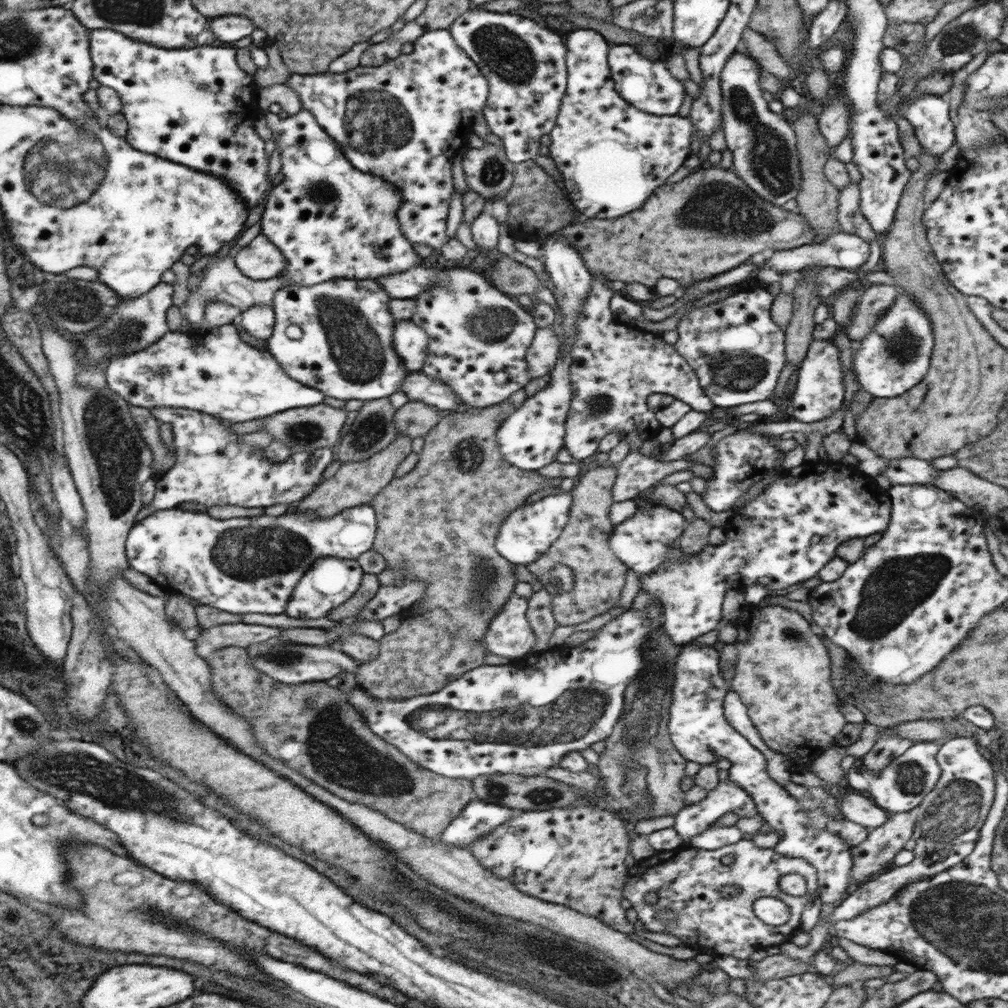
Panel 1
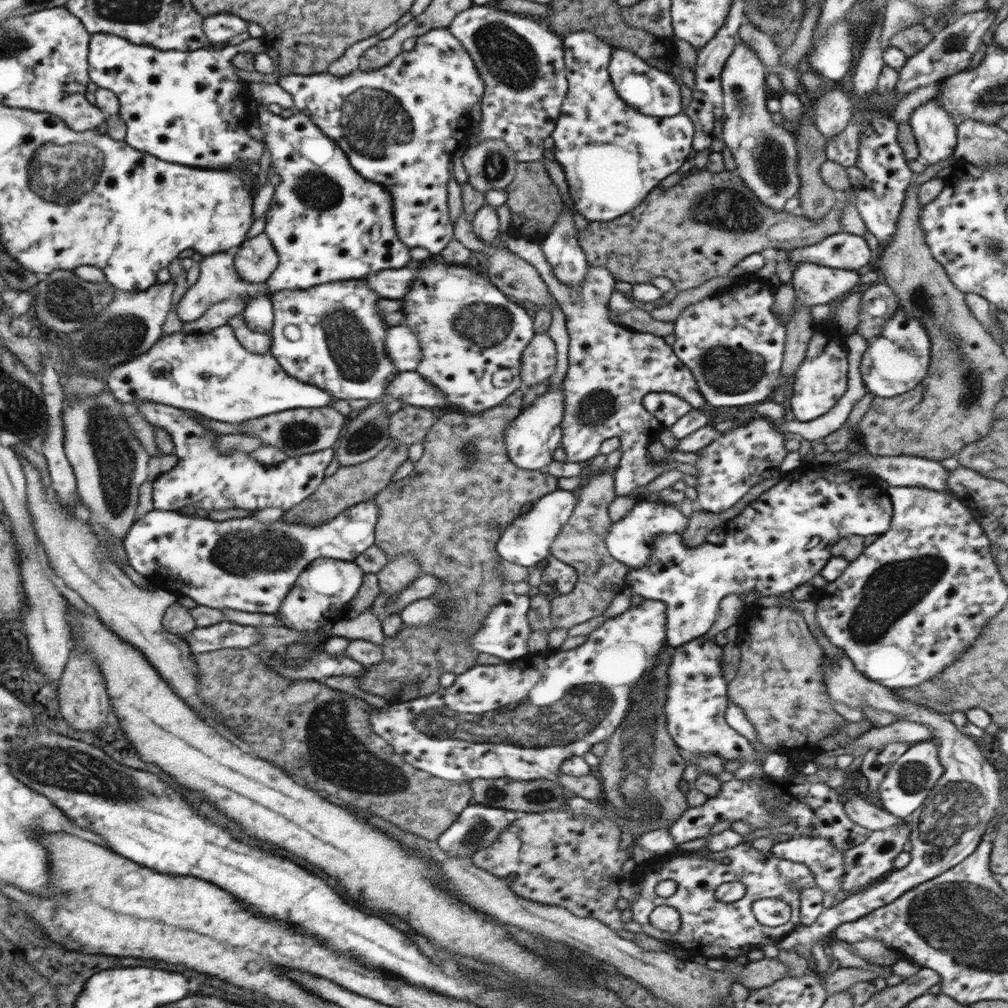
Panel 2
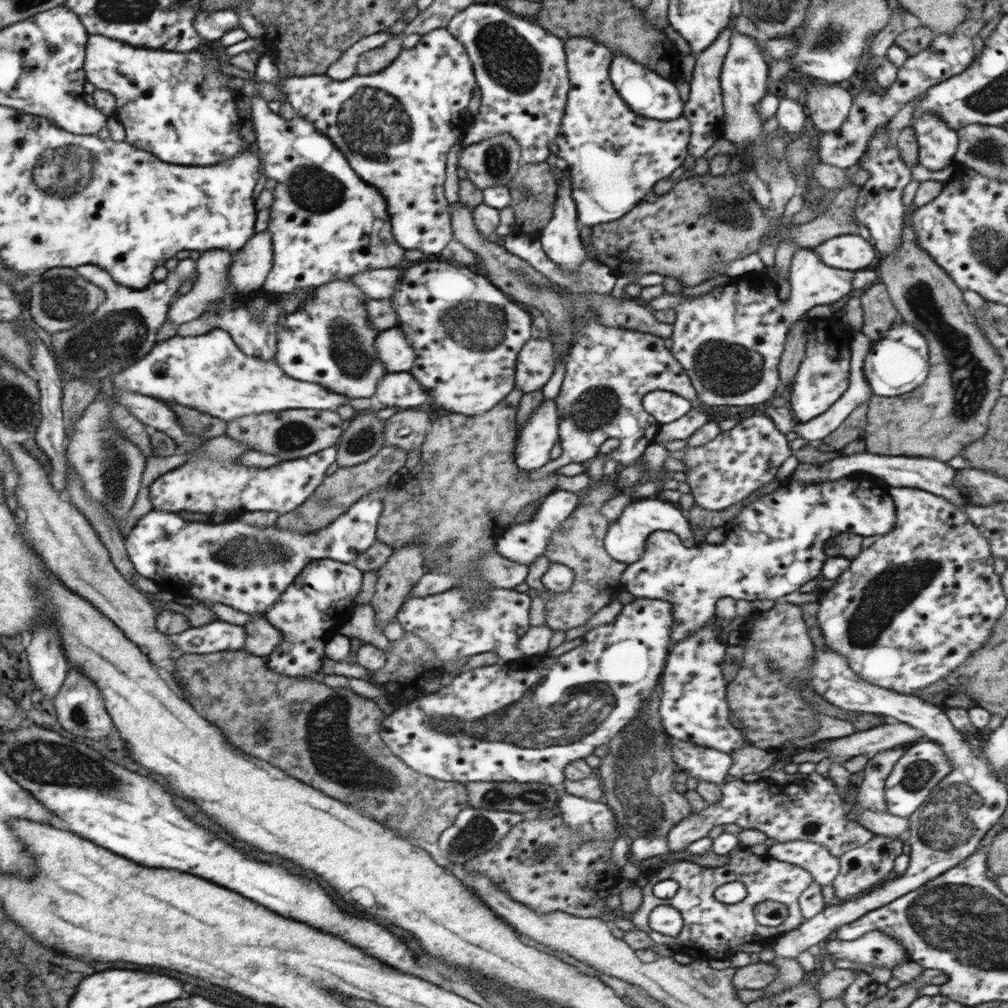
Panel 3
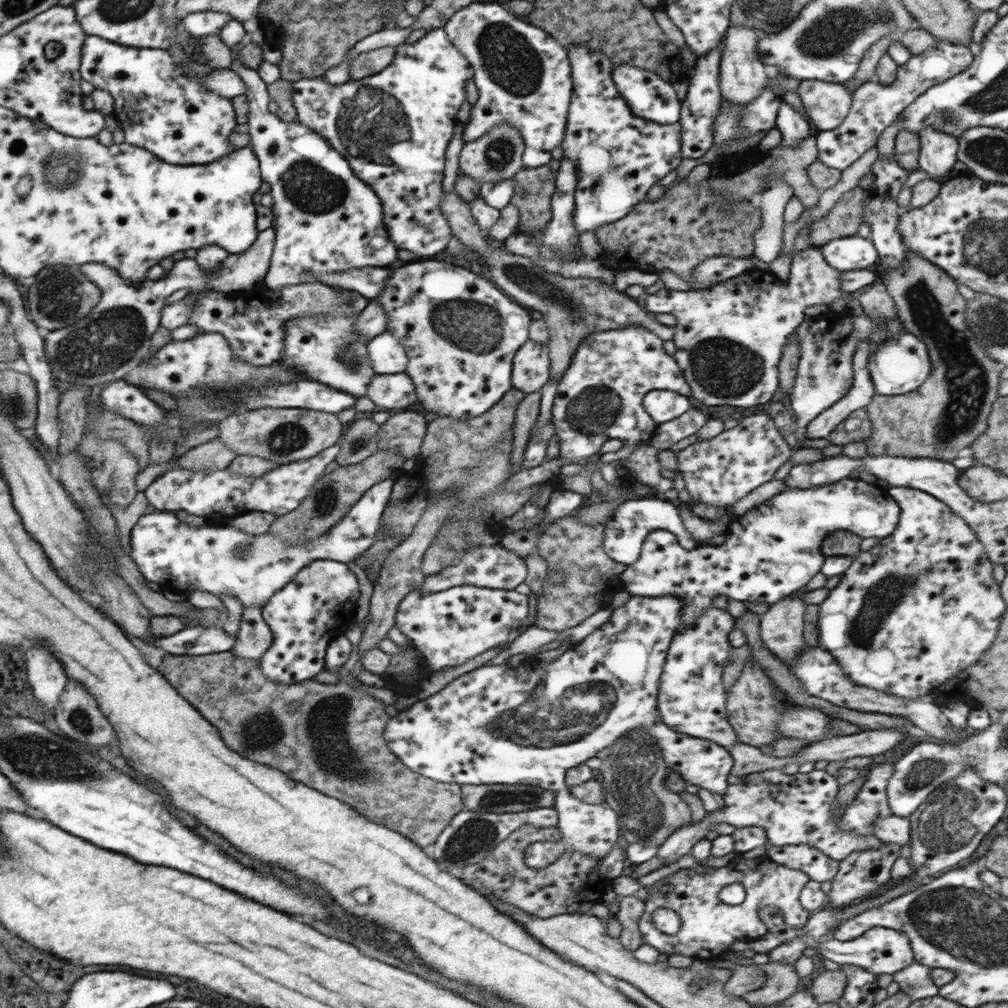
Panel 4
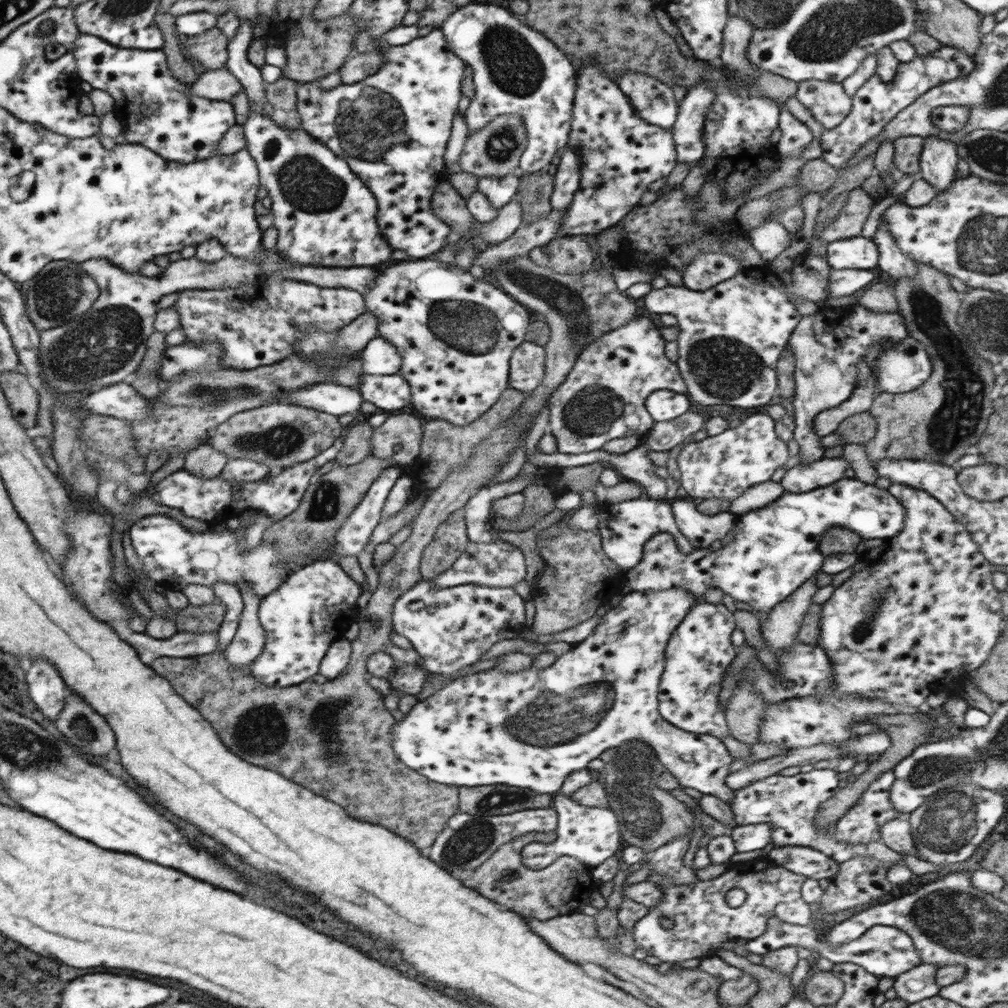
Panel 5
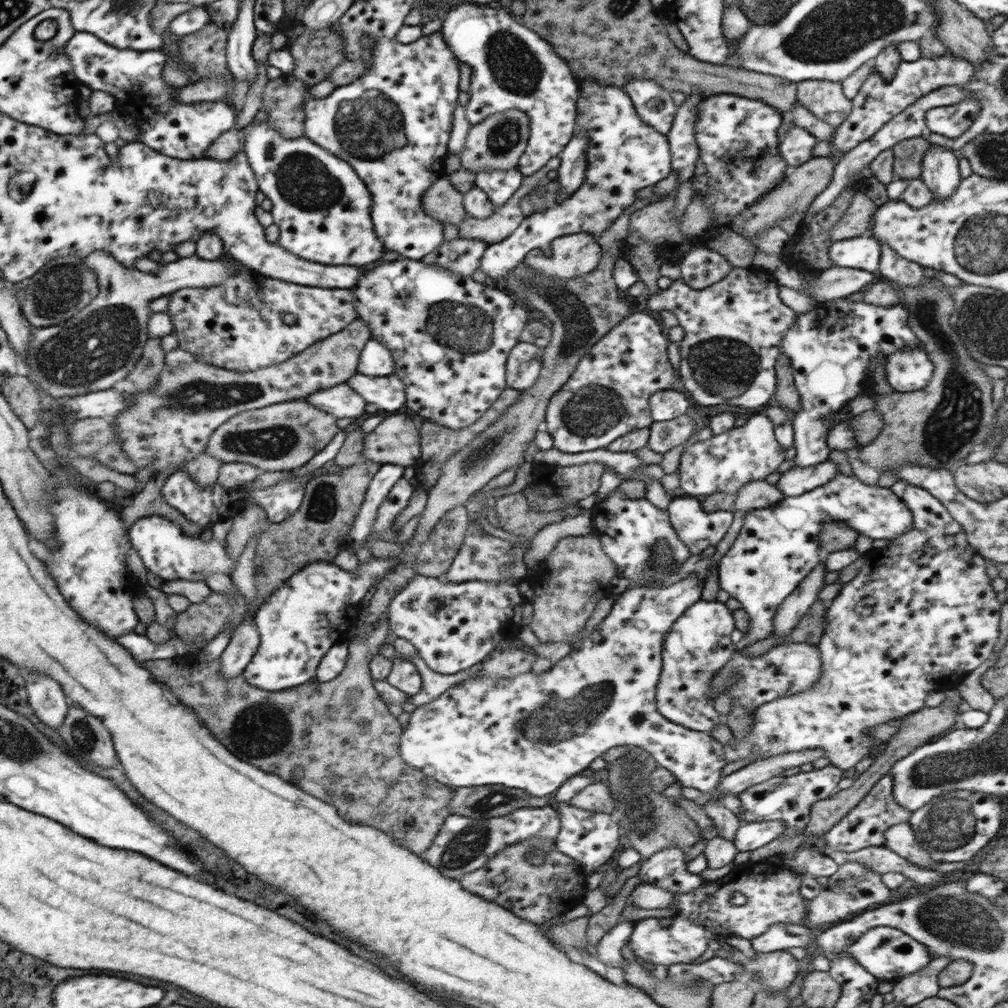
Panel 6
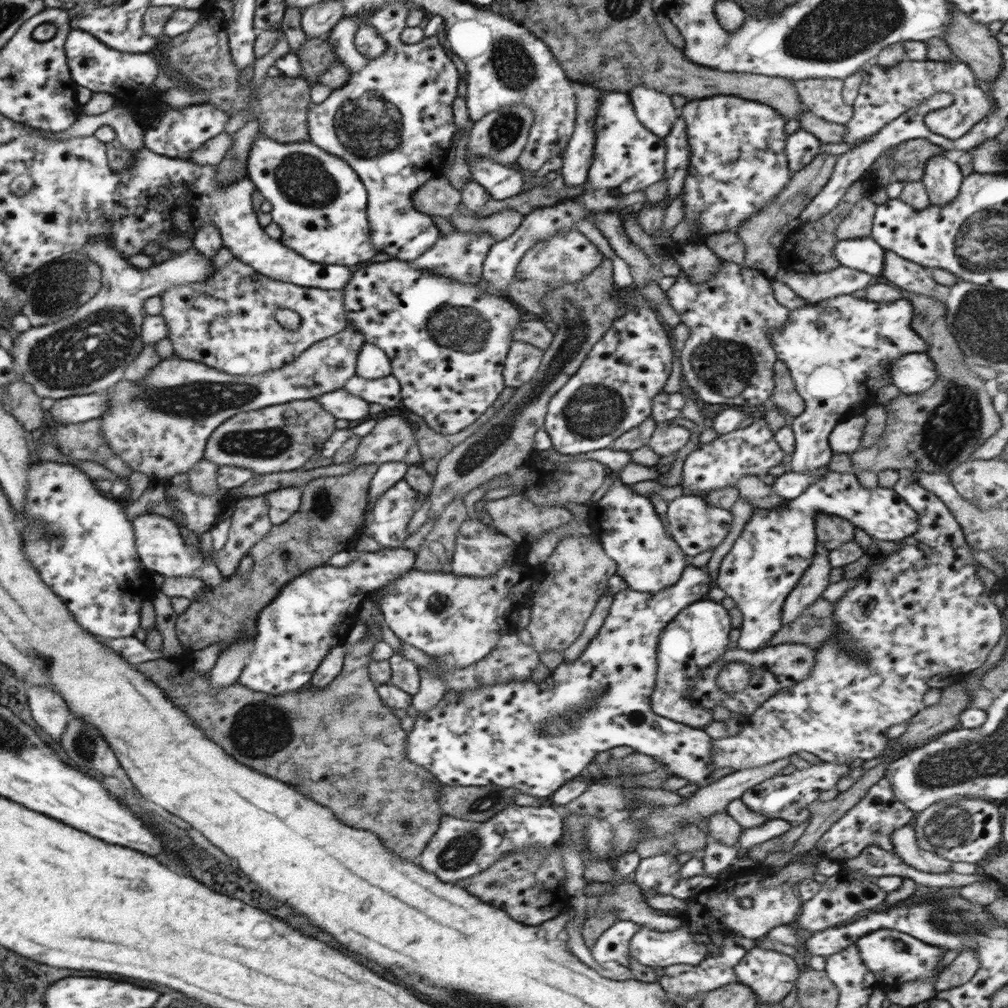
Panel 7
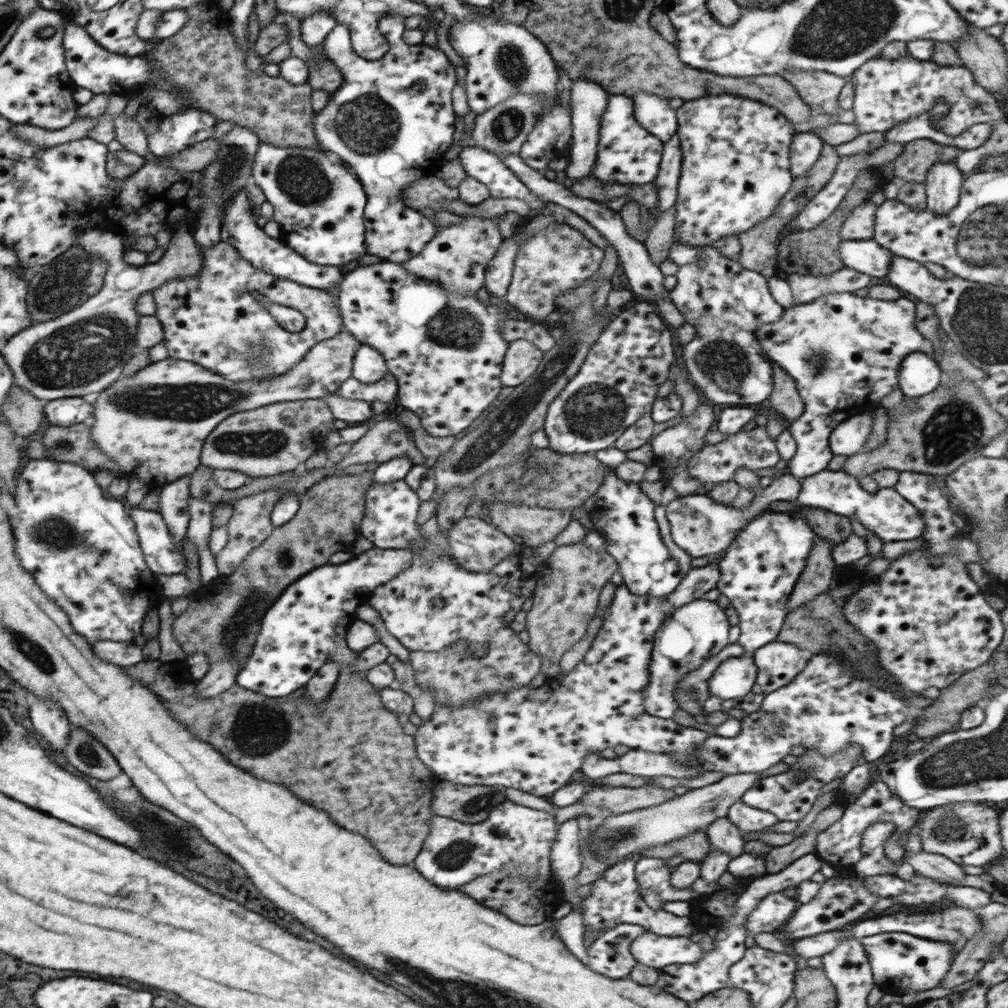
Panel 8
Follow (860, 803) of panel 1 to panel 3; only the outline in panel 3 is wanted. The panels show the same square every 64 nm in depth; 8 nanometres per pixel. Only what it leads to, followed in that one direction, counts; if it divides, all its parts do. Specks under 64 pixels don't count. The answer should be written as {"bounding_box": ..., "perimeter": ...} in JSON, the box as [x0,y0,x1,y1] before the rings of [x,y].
{"bounding_box":[858,809,909,837],"perimeter":[[[864,809],[858,813],[858,824],[874,834],[890,835],[890,837],[905,837],[908,835],[909,820],[898,817],[886,811]]]}

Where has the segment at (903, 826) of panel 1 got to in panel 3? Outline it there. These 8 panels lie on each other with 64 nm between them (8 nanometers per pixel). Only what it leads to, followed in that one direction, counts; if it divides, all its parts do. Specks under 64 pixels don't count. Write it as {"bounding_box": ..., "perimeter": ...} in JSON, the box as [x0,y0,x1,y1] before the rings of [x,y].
{"bounding_box":[832,834,905,903],"perimeter":[[[875,834],[870,841],[844,854],[840,859],[840,872],[832,882],[835,889],[834,903],[854,899],[883,884],[892,876],[896,857],[902,854],[905,837],[890,837],[890,835]]]}

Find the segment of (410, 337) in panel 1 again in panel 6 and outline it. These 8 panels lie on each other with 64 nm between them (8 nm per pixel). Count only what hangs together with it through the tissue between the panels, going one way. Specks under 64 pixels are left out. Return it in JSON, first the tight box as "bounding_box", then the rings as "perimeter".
{"bounding_box":[357,339,395,376],"perimeter":[[[370,339],[361,350],[357,372],[368,376],[388,376],[395,372],[392,353],[386,345]]]}

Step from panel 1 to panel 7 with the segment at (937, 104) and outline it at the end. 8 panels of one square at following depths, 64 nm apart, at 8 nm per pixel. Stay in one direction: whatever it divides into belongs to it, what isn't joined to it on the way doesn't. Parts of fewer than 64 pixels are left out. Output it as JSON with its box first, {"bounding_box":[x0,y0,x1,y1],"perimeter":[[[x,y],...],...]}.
{"bounding_box":[921,153,963,206],"perimeter":[[[940,153],[926,162],[921,182],[927,189],[931,205],[945,206],[959,196],[963,178],[960,166]]]}

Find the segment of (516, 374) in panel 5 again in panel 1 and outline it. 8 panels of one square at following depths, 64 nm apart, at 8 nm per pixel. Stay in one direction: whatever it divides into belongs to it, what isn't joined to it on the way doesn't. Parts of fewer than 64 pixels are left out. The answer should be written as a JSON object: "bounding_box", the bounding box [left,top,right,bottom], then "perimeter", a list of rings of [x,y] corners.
{"bounding_box":[526,326,560,378],"perimeter":[[[553,326],[537,329],[526,354],[530,378],[549,375],[552,372],[558,361],[560,344],[560,338]]]}

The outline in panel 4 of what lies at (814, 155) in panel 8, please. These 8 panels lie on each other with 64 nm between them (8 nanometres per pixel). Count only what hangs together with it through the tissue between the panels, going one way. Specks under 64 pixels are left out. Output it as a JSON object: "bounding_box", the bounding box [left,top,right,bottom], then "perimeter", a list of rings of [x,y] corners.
{"bounding_box":[776,99,810,146],"perimeter":[[[782,99],[776,117],[776,128],[780,130],[782,140],[780,146],[796,145],[796,143],[810,137],[810,126],[802,113],[796,111],[792,105],[788,104],[788,99]]]}

